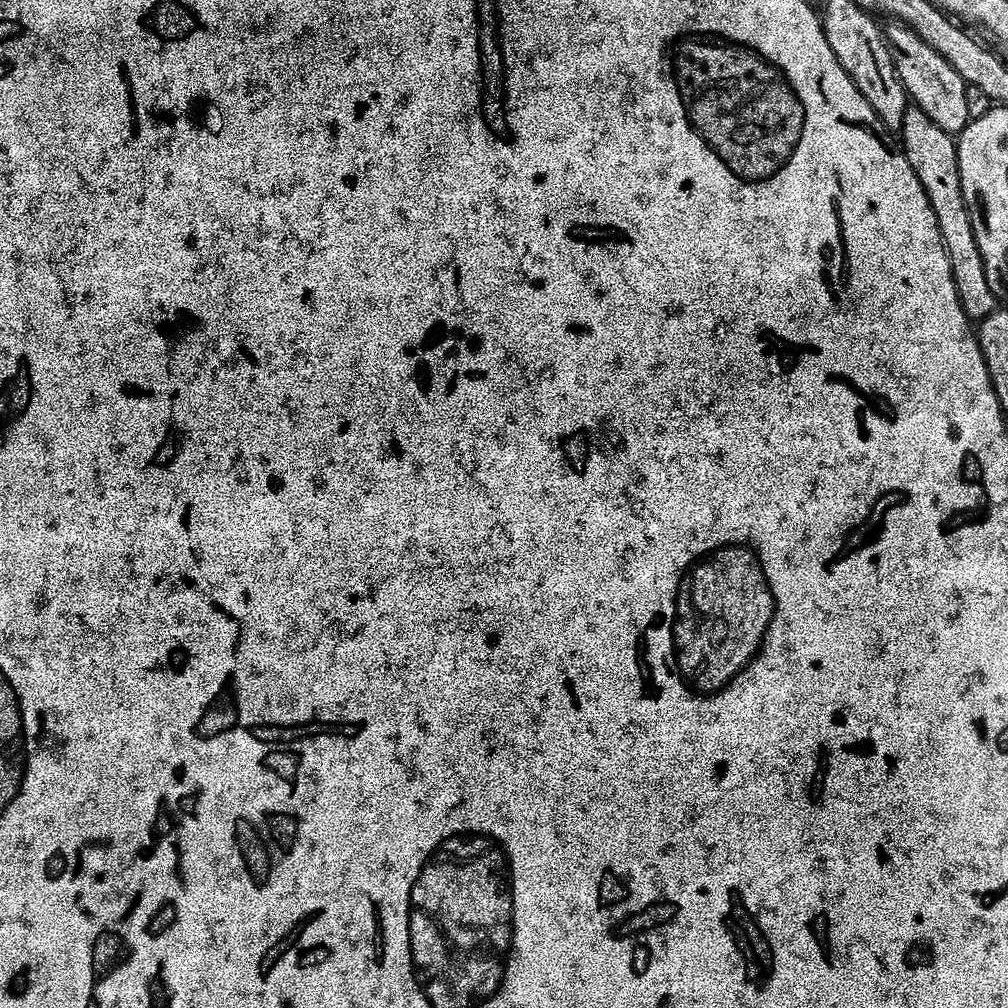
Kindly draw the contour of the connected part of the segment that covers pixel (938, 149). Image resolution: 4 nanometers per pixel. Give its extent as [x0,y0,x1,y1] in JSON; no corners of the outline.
[902,106,997,322]

